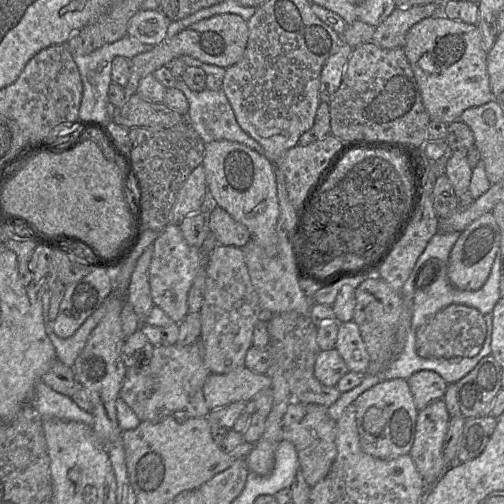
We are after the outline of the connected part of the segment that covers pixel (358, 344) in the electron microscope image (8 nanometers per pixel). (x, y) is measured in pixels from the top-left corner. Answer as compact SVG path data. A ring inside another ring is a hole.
M354 321L339 322L335 349L344 360L349 372L366 374L370 359L359 328Z

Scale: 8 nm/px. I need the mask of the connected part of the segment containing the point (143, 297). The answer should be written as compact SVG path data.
M151 245L138 258L126 294L126 302L132 305L134 312L140 319L145 318L154 306L148 278L152 253L153 247Z

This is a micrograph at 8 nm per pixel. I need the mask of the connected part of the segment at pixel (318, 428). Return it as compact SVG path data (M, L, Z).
M308 404L306 414L299 423L283 427L283 440L295 446L299 469L311 488L326 477L337 456L336 421L329 417L326 409L317 404Z

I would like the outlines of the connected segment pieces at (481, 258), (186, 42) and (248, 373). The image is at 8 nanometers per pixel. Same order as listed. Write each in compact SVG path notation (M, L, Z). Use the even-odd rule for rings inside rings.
M488 212L471 224L459 235L450 252L447 276L450 284L462 291L479 290L487 281L495 260L500 250L500 230L492 214Z
M234 13L217 14L200 20L183 29L175 36L164 39L148 52L140 53L131 59L131 77L126 88L130 95L136 93L140 79L171 63L182 55L192 56L204 63L219 67L228 67L236 64L243 57L249 38L247 21Z
M246 367L226 374L210 373L203 386L203 394L210 411L234 402L250 403L262 390L271 388L268 374L259 374Z

